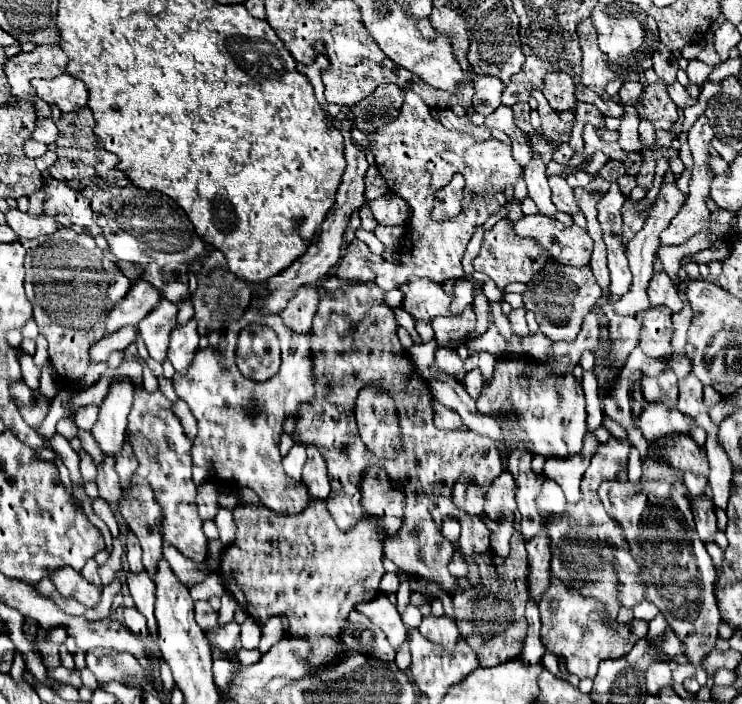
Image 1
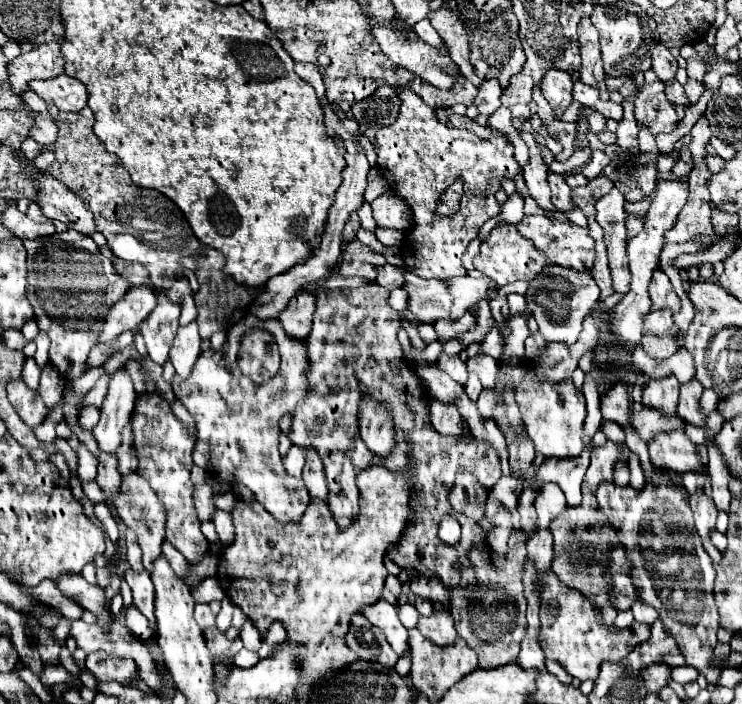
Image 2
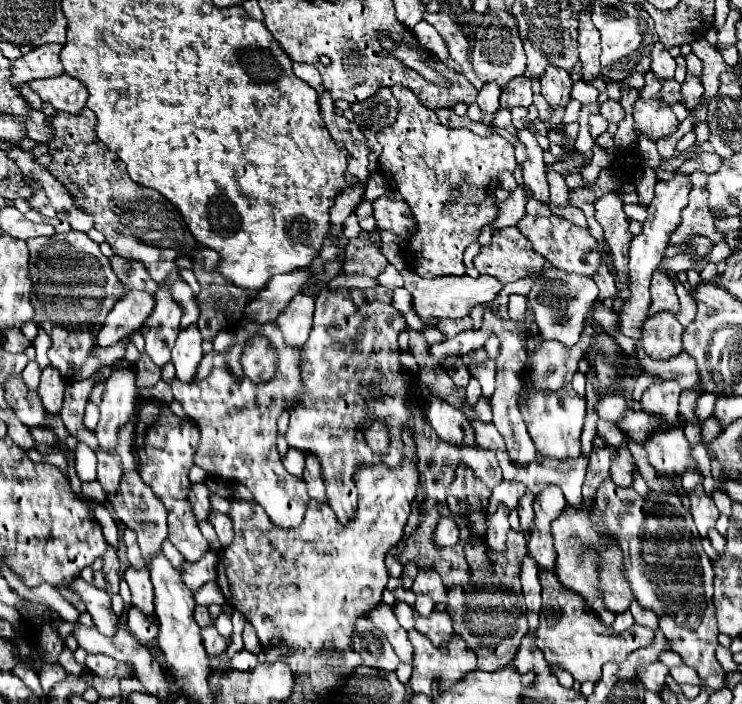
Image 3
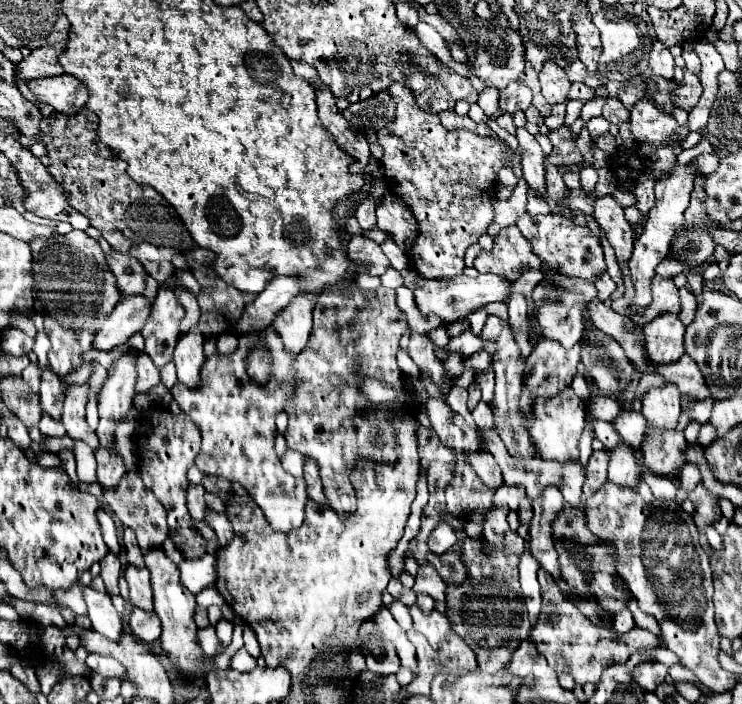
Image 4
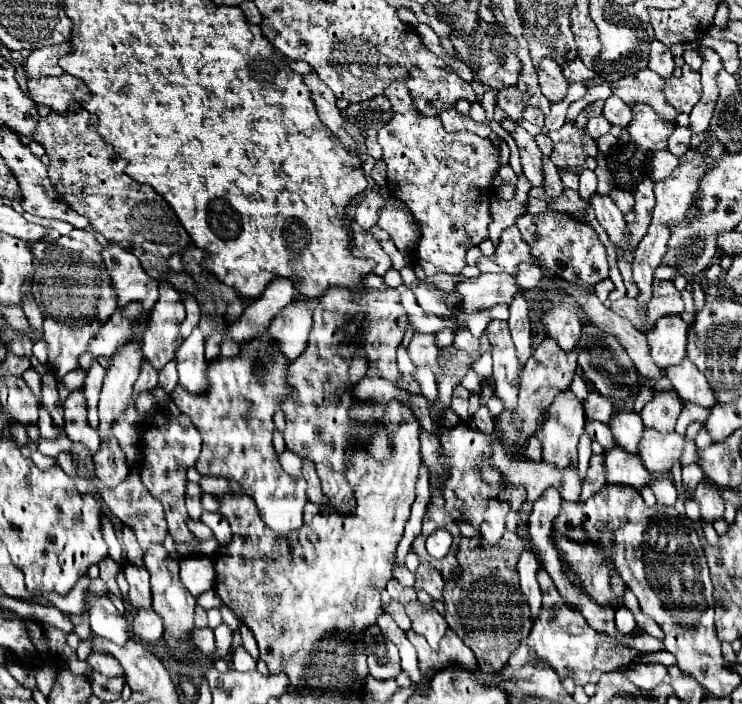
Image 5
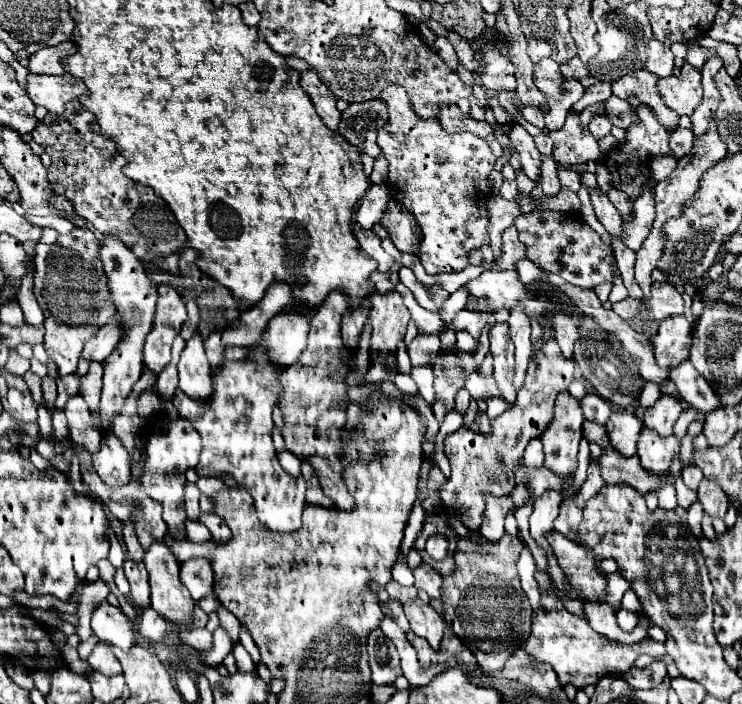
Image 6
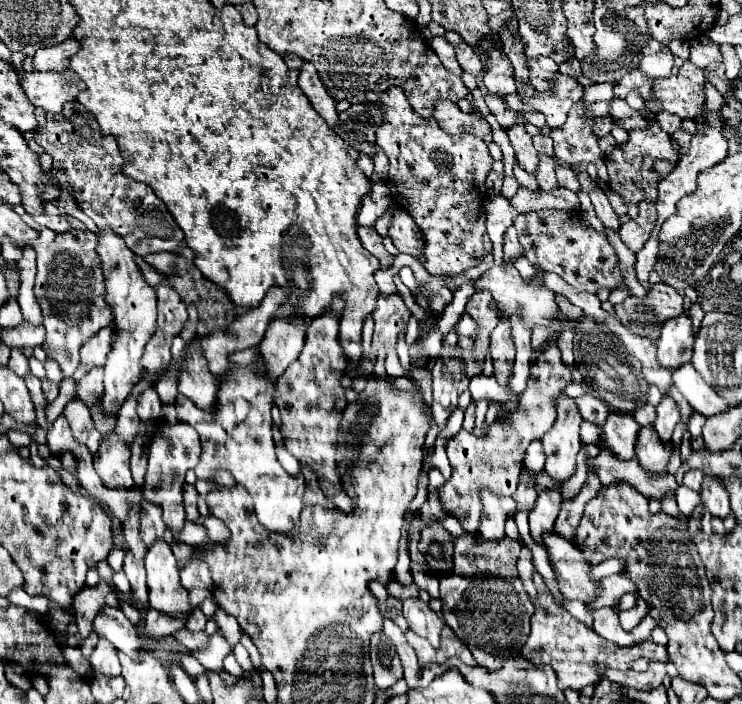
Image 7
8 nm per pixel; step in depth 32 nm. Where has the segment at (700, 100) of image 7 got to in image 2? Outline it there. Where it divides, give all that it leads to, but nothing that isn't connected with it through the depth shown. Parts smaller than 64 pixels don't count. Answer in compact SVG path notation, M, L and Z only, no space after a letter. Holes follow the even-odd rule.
M688 80L688 84L684 88L686 88L686 96L688 96L690 104L696 104L698 98L700 98L700 94L704 92L704 84L700 84L696 80Z

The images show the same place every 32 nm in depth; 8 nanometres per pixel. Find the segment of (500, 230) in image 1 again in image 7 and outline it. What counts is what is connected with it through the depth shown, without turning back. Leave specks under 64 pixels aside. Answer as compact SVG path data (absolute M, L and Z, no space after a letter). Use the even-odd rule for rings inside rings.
M510 226L504 234L504 266L512 266L516 258L520 258L524 254L524 248L522 244L518 242L518 236L516 236L516 228Z

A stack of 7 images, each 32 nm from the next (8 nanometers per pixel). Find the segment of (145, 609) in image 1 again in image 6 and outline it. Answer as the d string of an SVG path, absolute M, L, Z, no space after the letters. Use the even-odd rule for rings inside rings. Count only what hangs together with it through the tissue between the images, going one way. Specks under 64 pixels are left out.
M130 558L124 562L124 572L130 582L130 602L136 610L150 608L150 584L144 564L136 564Z

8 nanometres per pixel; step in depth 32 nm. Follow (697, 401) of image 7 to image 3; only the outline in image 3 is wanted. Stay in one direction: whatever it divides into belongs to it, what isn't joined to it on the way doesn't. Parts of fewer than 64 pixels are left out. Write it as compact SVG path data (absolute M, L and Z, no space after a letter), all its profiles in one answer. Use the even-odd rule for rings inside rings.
M638 347L636 360L643 372L663 380L678 380L682 390L694 388L696 384L700 384L694 358L684 350L678 356L672 356L668 360L655 360L648 356L641 347Z

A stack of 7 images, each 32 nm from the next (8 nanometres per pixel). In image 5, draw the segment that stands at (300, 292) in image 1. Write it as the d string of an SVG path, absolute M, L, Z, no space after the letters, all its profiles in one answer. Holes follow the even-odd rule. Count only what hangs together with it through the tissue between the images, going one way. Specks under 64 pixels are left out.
M296 298L276 320L272 320L266 340L278 340L280 350L288 360L296 360L308 344L308 334L312 328L312 300Z

